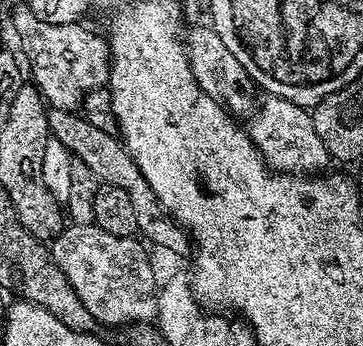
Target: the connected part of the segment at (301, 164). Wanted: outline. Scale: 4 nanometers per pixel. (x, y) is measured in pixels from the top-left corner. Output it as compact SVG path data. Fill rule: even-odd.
M269 94L264 98L261 109L259 104L252 113L253 121L247 124L247 134L272 171L278 174L317 174L320 168L331 164L327 146L323 146L323 138L315 132L313 117L302 105L282 96Z

